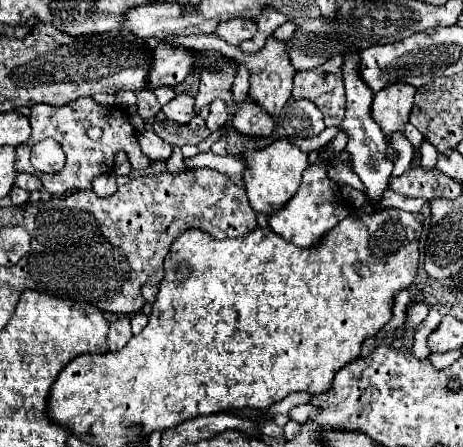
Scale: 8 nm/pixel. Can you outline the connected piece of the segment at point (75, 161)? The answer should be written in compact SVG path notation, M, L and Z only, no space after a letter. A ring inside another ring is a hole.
M85 96L85 98L77 98L69 104L63 106L49 106L49 104L35 104L31 108L31 138L17 146L17 172L29 172L35 174L43 180L43 186L49 194L53 196L63 196L67 192L77 192L77 190L91 190L91 182L93 178L101 176L101 174L109 174L115 166L115 154L117 152L125 152L131 158L131 168L133 170L147 170L153 162L141 152L139 148L139 140L137 132L129 124L129 115L124 110L119 110L115 106L102 106ZM89 126L99 126L103 128L103 138L101 140L91 140L87 136L87 128ZM43 138L55 138L63 150L65 150L65 168L61 172L55 174L43 174L43 172L35 172L31 162L29 162L29 152L31 146L37 144Z

